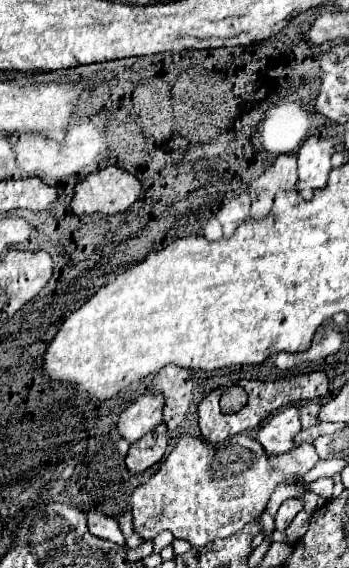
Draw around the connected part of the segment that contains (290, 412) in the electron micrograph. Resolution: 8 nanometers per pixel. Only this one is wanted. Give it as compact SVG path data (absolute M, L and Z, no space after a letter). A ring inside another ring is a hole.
M288 407L278 411L274 417L266 421L266 425L258 431L258 443L262 445L264 453L270 457L282 455L294 447L294 435L300 431L300 417L296 407Z

